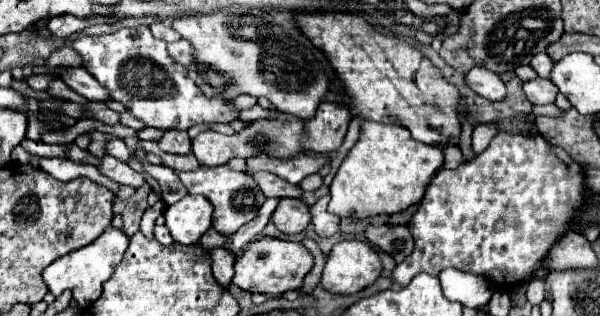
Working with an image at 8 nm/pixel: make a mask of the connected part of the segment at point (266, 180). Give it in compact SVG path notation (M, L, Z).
M257 171L257 173L253 173L253 179L257 181L257 185L261 187L261 191L267 197L277 197L277 199L285 199L285 197L301 199L303 197L303 191L299 185L285 183L281 177L277 177L269 171Z

